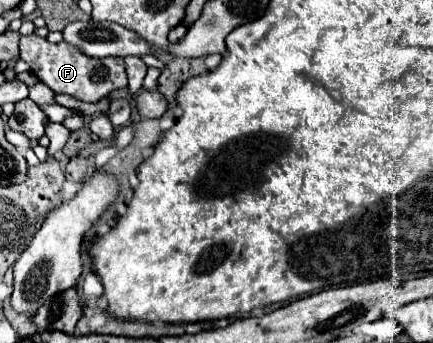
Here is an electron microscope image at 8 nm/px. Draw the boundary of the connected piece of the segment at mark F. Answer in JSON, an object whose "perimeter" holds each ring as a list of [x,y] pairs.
{"perimeter":[[[36,34],[22,36],[20,58],[26,60],[30,64],[30,70],[38,76],[38,80],[50,86],[56,94],[68,94],[82,102],[98,102],[112,90],[128,86],[122,58],[90,58],[84,56],[80,50],[72,48],[70,44],[64,42],[52,44],[46,38],[40,38]]]}

